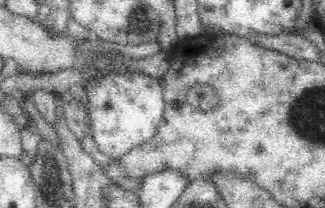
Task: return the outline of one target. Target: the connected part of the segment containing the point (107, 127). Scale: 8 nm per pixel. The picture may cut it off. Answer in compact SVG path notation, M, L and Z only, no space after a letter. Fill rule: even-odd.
M120 73L98 76L85 86L88 96L88 113L92 134L98 150L104 157L119 161L123 154L149 142L155 135L164 115L165 86L162 79Z

